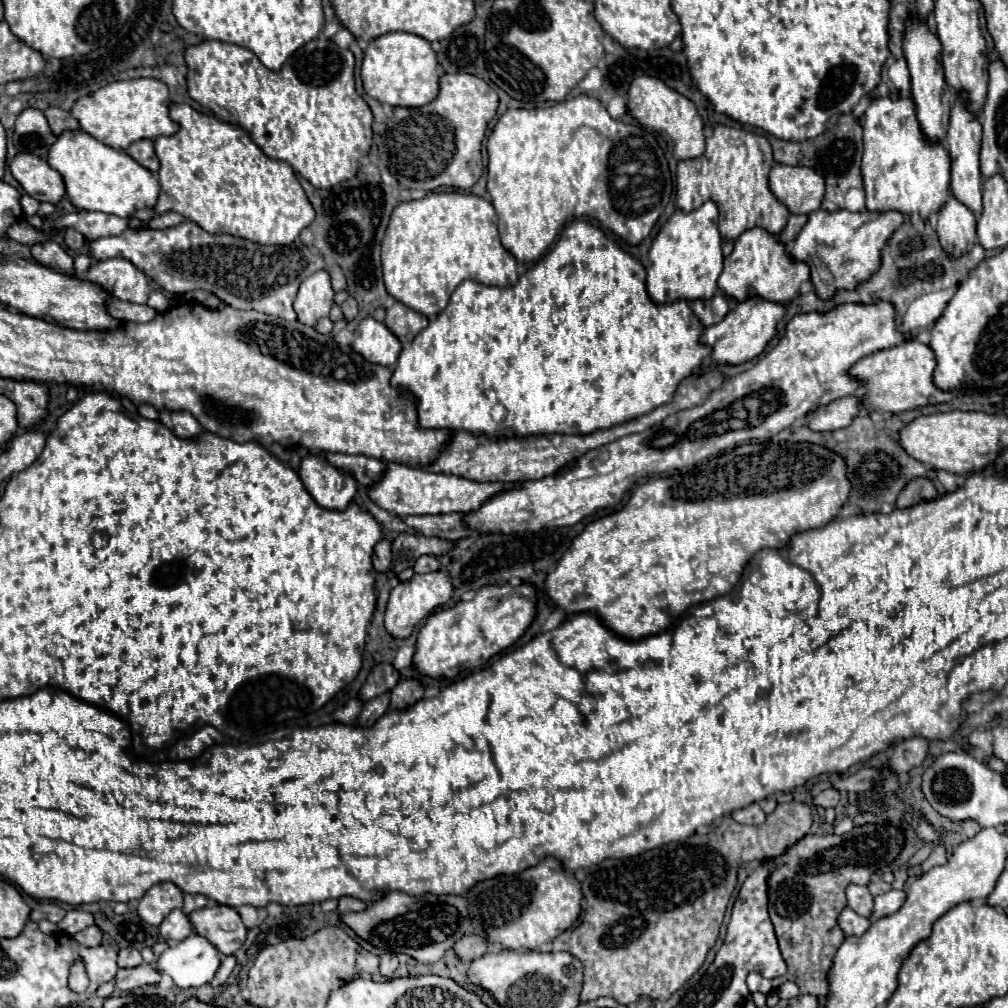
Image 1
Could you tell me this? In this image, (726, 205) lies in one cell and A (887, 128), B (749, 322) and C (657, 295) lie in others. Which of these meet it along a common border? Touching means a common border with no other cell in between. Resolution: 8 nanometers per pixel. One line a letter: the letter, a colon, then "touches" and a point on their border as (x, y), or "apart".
A: apart
B: apart
C: touches (718, 214)

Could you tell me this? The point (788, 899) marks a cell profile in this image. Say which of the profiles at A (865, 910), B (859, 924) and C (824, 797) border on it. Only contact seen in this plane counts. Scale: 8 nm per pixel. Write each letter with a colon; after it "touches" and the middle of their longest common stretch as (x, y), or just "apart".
A: touches (847, 886)
B: touches (838, 923)
C: apart

